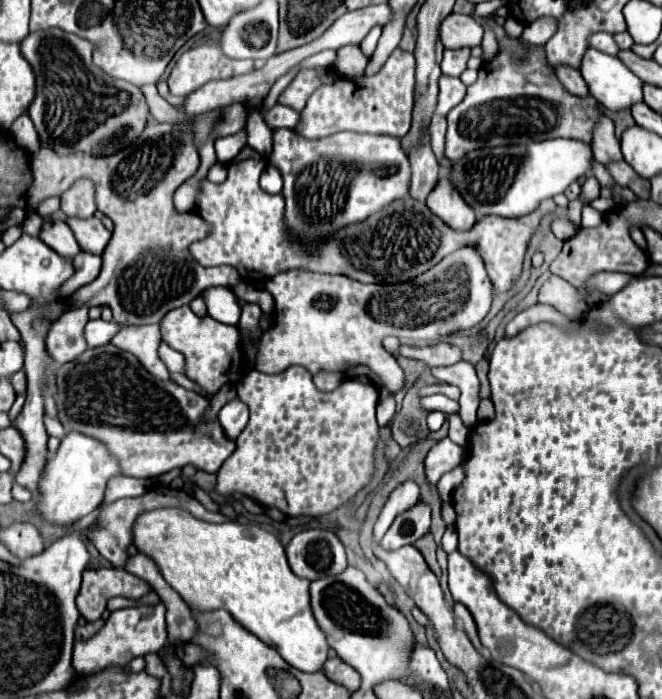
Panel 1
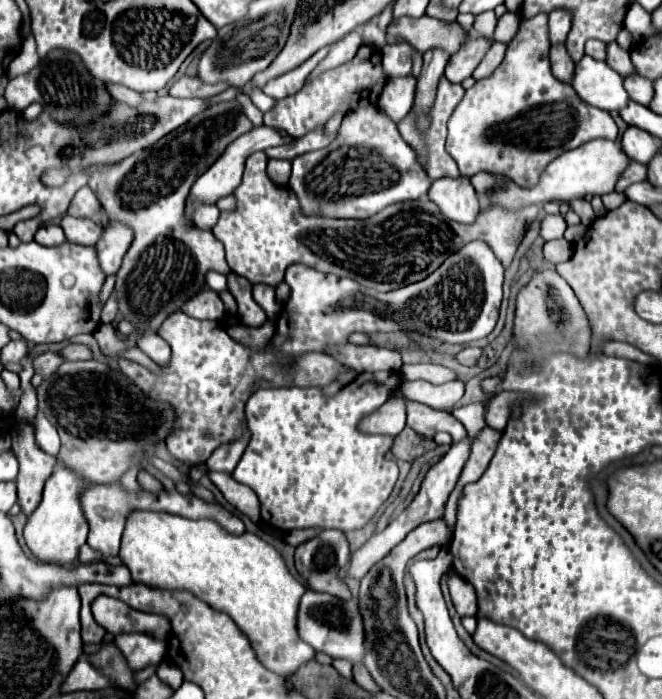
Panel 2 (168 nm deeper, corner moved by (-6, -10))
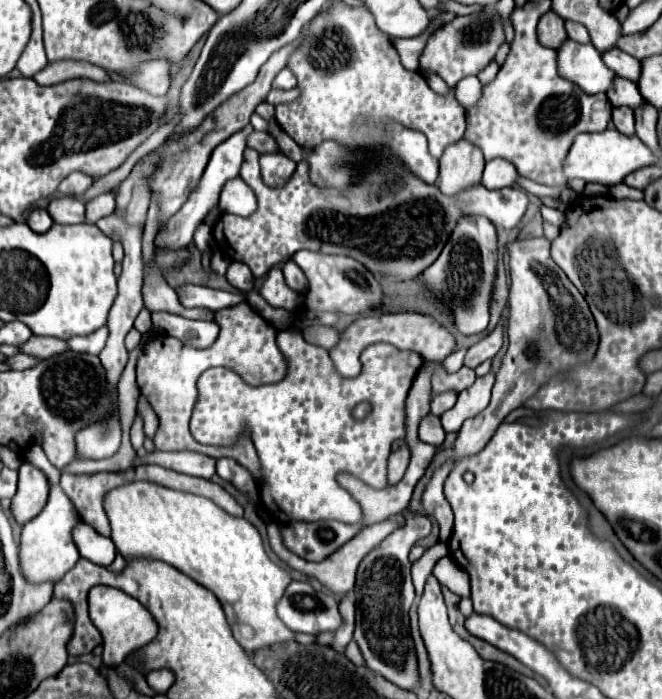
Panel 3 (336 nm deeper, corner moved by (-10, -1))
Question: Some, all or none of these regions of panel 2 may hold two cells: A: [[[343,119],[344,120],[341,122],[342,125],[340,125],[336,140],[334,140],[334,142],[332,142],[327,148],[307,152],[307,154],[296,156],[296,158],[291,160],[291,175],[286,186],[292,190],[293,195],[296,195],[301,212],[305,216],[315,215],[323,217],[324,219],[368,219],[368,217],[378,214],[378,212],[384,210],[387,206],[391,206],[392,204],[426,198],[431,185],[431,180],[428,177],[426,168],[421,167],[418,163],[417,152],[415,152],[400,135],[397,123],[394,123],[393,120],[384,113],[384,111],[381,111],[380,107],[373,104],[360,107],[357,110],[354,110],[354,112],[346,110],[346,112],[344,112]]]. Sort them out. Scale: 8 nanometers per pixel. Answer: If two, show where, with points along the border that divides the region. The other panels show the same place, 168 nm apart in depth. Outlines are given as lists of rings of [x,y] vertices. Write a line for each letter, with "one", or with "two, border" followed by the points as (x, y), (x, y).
A: one

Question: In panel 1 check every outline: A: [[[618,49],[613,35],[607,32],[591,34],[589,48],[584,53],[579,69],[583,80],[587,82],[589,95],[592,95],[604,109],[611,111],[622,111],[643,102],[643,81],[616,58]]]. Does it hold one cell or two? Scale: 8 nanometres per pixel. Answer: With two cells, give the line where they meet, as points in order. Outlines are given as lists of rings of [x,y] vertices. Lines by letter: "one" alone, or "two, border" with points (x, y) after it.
A: two, border (589, 48), (594, 47), (615, 55)

